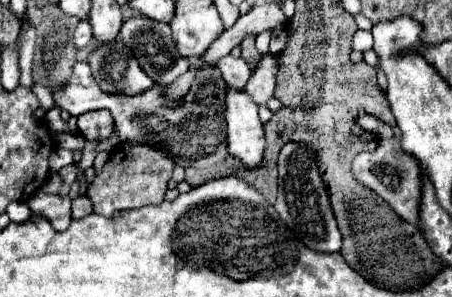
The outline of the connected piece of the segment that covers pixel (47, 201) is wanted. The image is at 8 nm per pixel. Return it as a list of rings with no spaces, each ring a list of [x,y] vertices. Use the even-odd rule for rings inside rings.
[[[38,191],[34,193],[34,197],[28,199],[28,205],[34,215],[42,215],[42,217],[46,215],[46,219],[52,223],[56,231],[66,231],[72,221],[70,197],[58,197],[58,195]]]

